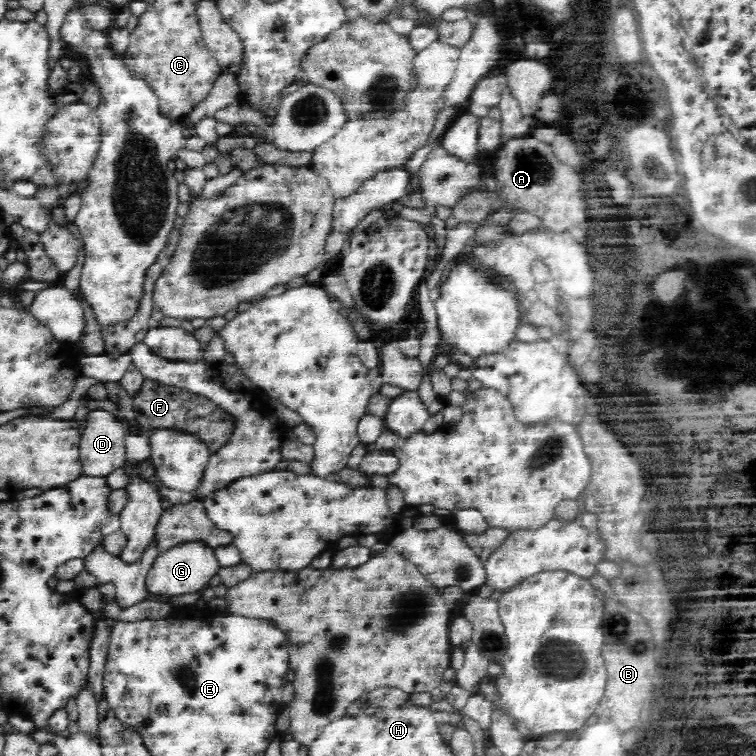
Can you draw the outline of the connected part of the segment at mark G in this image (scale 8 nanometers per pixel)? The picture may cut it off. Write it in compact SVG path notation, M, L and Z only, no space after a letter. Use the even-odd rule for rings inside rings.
M202 541L180 543L160 553L145 580L147 592L162 596L180 596L206 590L212 576L221 569L213 548Z

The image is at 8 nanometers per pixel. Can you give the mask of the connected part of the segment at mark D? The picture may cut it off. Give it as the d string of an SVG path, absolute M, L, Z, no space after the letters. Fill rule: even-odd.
M104 409L89 411L79 444L82 474L106 478L125 463L126 430L118 418Z

